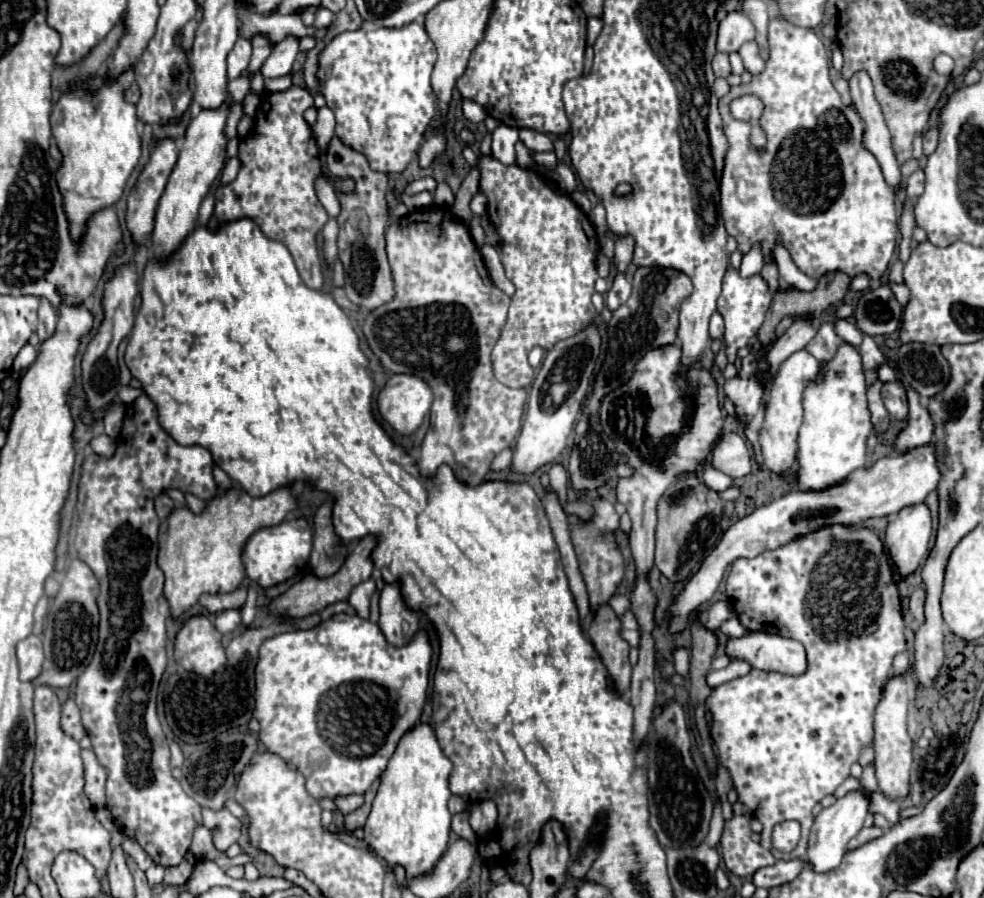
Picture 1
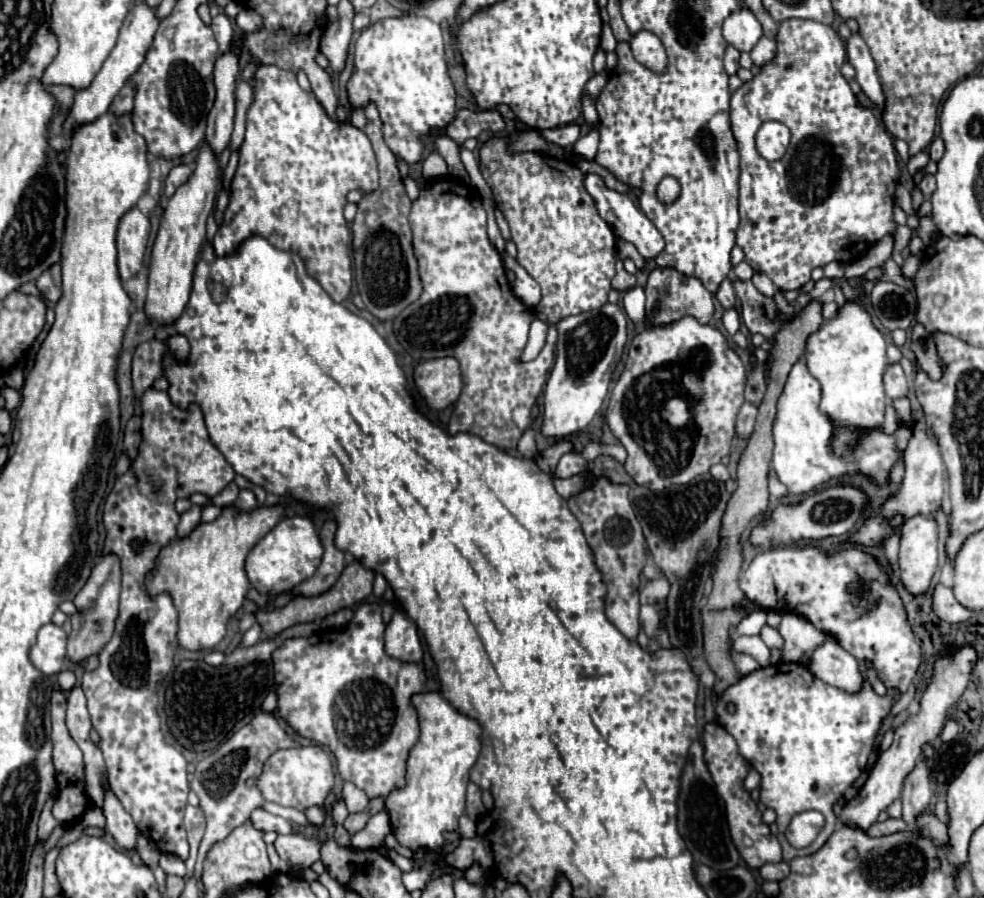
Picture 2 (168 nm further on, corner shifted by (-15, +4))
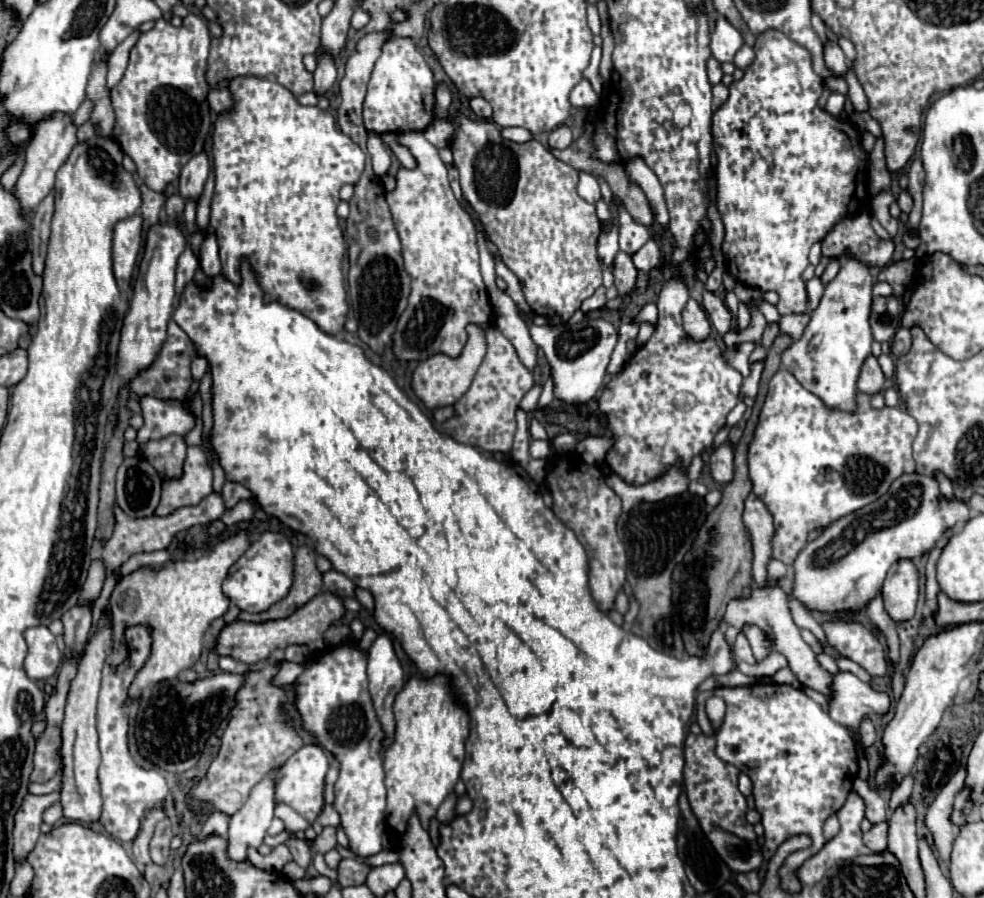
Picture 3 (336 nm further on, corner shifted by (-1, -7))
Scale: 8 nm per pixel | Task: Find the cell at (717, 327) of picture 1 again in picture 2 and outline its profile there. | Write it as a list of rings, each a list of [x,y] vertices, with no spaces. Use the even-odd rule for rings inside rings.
[[[729,277],[719,285],[719,289],[717,289],[715,297],[719,299],[719,303],[721,303],[725,309],[735,307],[735,289],[733,289],[733,285],[731,285],[731,279],[729,279]]]

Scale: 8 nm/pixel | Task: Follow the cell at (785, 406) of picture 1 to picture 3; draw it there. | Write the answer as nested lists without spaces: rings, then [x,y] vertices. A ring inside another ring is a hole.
[[[777,372],[769,382],[769,392],[761,408],[761,416],[755,428],[755,436],[749,444],[749,478],[753,492],[767,504],[775,518],[773,534],[773,558],[791,566],[801,548],[807,544],[811,530],[829,526],[841,516],[847,516],[877,498],[881,498],[893,480],[905,472],[915,472],[911,456],[911,444],[917,436],[917,422],[901,408],[875,410],[869,404],[869,396],[859,392],[859,410],[847,414],[841,410],[829,410],[825,404],[805,390],[791,372]]]

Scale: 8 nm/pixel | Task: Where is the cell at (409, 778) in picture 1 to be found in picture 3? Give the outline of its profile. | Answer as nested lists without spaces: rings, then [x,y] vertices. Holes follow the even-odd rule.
[[[435,676],[429,680],[411,678],[405,684],[405,688],[397,694],[397,700],[393,704],[393,714],[395,714],[395,740],[385,750],[385,786],[387,786],[387,828],[395,844],[399,846],[403,834],[407,832],[407,822],[411,814],[417,814],[421,826],[429,830],[429,822],[435,818],[439,804],[453,792],[465,760],[465,742],[469,738],[469,716],[463,710],[463,706],[459,706],[459,702],[453,698],[445,676]]]

